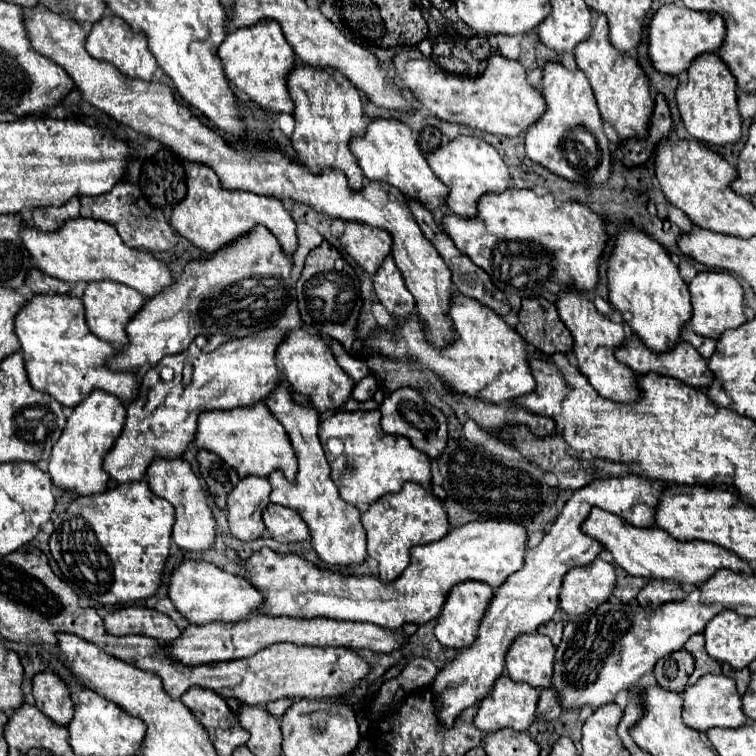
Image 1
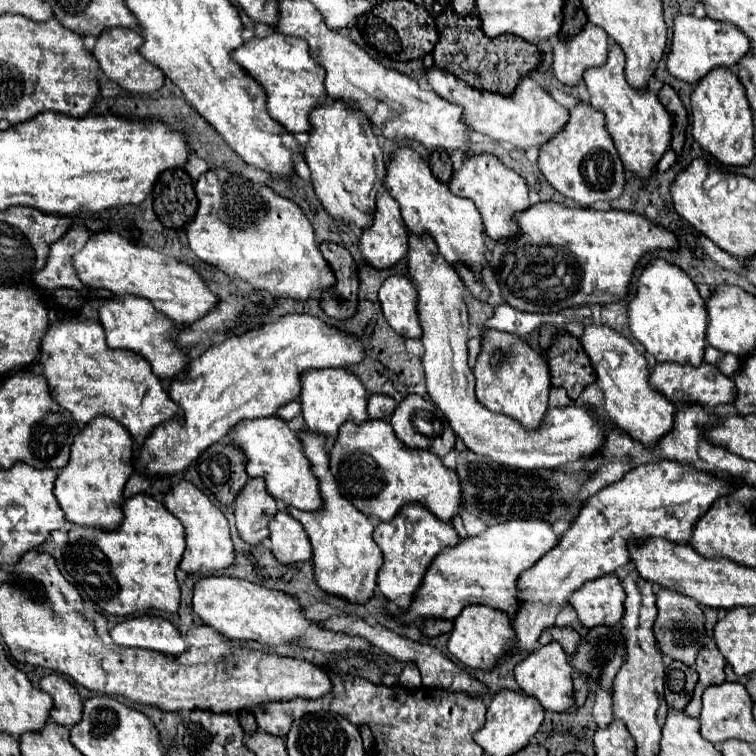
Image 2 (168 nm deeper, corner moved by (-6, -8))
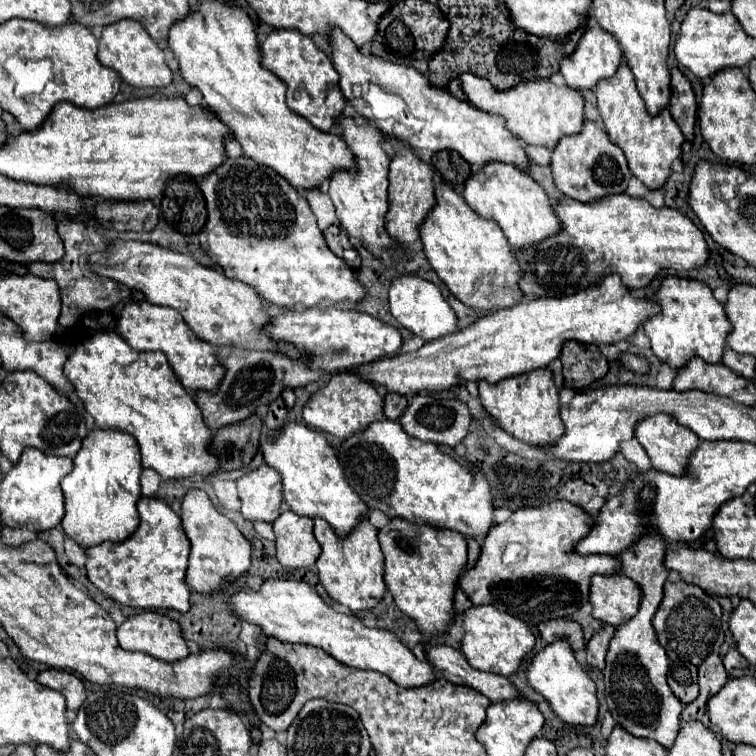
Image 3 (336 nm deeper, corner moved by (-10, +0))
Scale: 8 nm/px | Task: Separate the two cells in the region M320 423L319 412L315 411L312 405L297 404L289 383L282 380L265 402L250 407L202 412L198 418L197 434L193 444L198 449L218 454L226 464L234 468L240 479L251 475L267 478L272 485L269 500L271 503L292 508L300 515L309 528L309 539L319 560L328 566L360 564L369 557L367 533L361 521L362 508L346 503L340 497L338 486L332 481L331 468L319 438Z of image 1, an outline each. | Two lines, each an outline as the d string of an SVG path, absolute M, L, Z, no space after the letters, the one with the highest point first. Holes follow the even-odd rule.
M285 380L274 388L265 403L286 429L298 465L296 481L293 483L280 471L270 474L267 478L272 485L269 500L271 503L292 508L300 515L309 528L309 539L316 555L328 566L348 566L365 562L369 554L367 533L361 521L362 508L346 503L340 497L338 486L332 481L331 468L319 438L319 412L312 405L297 404L293 399L293 391Z
M265 402L250 407L202 412L193 444L198 449L218 454L234 468L240 479L251 475L269 478L270 474L280 471L291 483L296 481L298 465L294 449L286 429L272 415Z

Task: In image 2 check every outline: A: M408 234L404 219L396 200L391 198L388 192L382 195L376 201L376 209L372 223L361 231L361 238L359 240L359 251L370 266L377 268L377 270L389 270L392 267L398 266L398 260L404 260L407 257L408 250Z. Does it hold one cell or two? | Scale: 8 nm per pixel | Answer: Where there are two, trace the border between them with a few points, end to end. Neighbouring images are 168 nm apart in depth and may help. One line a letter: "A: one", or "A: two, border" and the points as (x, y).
A: one

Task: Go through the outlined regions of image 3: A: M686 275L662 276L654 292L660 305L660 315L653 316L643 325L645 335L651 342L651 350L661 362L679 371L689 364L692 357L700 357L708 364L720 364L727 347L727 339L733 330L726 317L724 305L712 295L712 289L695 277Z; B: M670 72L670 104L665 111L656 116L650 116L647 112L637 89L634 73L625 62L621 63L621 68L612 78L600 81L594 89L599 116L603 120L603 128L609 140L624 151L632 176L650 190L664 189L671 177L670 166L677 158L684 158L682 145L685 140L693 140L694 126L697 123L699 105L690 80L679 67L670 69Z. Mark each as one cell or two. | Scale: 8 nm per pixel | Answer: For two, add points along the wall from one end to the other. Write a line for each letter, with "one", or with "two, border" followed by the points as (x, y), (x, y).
A: one
B: two, border (668, 108), (669, 114), (685, 139)

